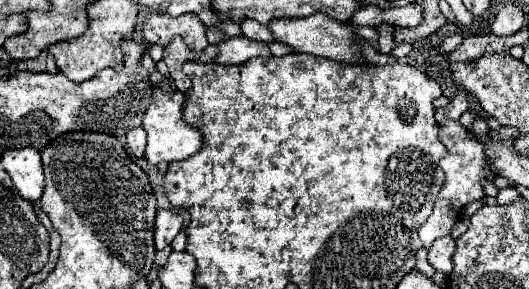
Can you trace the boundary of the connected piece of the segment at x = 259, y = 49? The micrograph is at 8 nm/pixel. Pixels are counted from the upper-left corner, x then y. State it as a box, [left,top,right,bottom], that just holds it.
[215,36,271,64]

